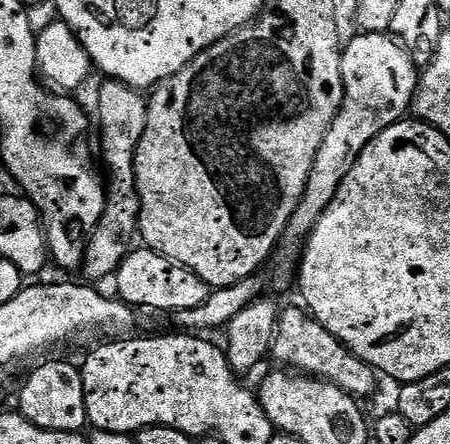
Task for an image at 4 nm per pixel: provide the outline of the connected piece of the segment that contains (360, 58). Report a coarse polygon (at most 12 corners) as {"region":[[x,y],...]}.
{"region":[[393,35],[342,49],[344,98],[280,241],[297,261],[358,155],[411,111],[420,79]]}

